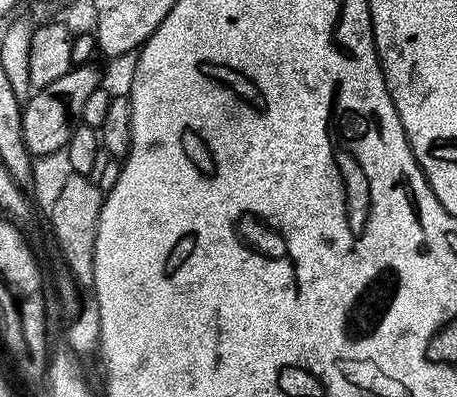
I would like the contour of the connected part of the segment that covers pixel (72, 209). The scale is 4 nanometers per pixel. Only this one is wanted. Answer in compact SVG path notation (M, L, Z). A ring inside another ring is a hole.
M72 173L56 198L54 206L47 211L53 238L57 241L57 250L69 269L66 270L68 277L81 288L92 287L95 276L95 236L99 228L103 190L100 190L93 180L84 174Z

